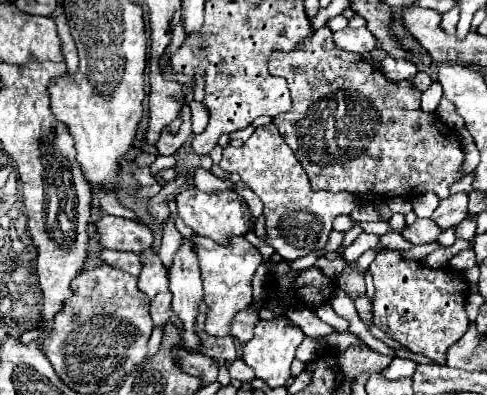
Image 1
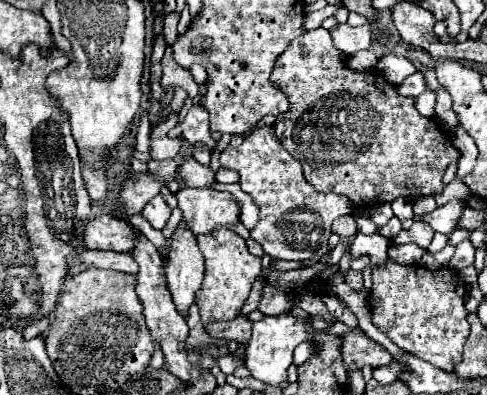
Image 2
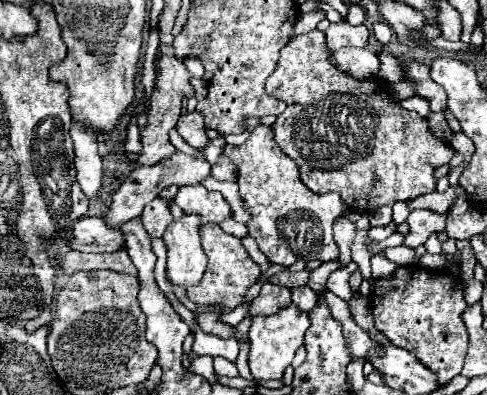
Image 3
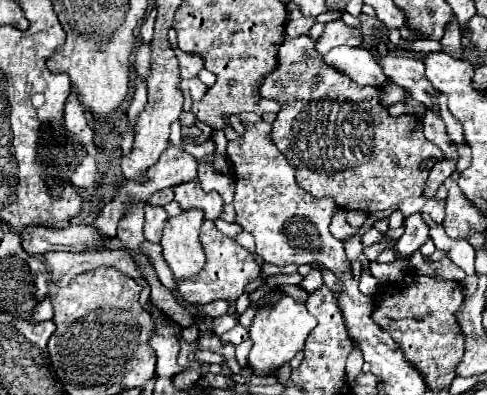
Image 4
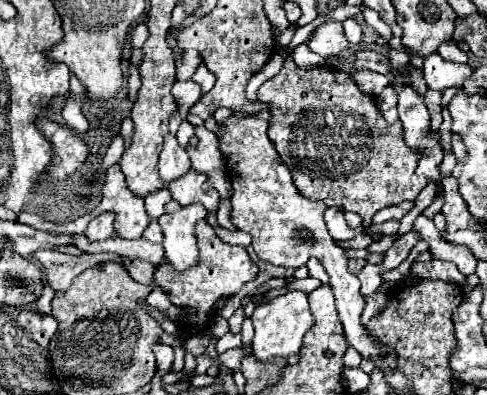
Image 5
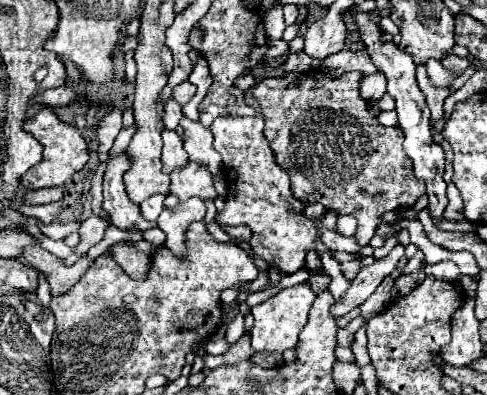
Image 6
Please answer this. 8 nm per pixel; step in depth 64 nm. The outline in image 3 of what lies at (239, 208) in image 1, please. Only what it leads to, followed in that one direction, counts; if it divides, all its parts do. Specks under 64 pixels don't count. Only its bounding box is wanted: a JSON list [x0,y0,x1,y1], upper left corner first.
[174,184,230,224]

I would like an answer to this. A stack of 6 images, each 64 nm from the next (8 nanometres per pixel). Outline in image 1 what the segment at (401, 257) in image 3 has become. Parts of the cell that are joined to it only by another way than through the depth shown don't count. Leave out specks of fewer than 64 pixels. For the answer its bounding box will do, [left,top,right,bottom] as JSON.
[402,241,442,261]

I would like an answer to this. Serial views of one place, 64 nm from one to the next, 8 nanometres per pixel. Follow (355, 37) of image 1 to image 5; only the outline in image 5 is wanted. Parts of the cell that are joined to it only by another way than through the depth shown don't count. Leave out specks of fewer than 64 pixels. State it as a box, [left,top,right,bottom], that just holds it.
[308,20,350,58]

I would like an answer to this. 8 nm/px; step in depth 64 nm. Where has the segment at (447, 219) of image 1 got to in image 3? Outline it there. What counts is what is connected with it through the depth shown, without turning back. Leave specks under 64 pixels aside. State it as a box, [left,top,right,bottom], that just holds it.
[404,210,446,248]

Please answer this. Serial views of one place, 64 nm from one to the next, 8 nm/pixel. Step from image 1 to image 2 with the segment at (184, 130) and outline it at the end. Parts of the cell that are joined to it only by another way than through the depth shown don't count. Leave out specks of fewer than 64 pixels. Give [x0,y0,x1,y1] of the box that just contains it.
[150,114,181,160]

